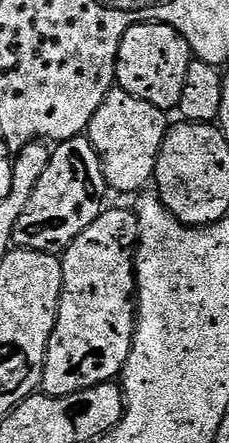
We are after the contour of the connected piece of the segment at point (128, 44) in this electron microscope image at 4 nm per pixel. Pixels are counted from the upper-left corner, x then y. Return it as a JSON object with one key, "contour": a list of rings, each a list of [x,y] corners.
{"contour":[[[159,23],[135,25],[130,27],[130,31],[126,31],[126,35],[118,47],[116,85],[138,99],[146,99],[146,103],[154,103],[154,107],[165,111],[175,110],[182,99],[182,87],[186,83],[186,71],[193,59],[192,48],[189,47],[184,36],[173,25]]]}

